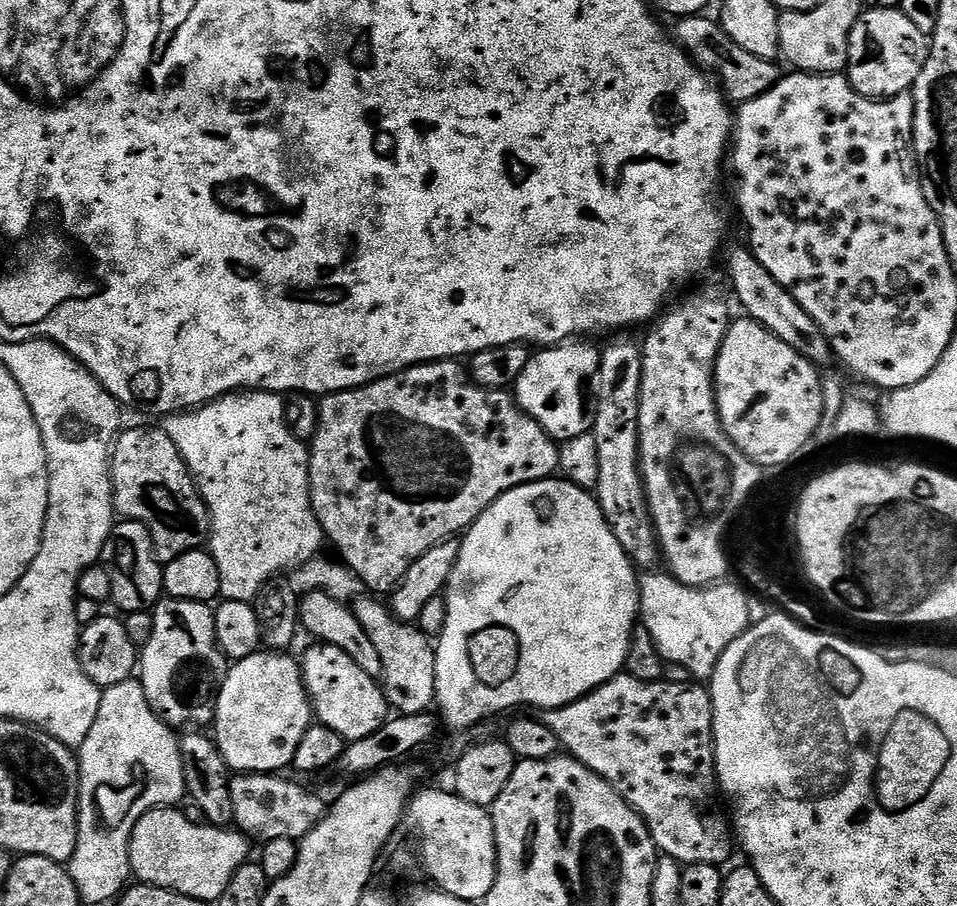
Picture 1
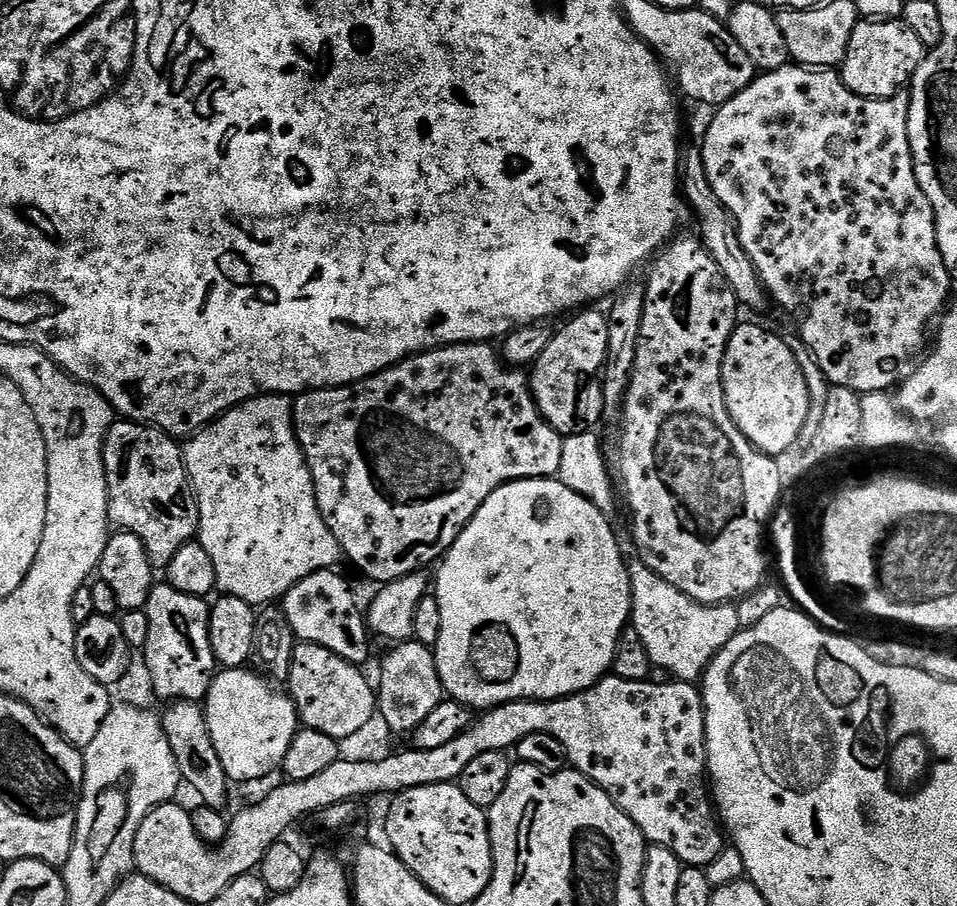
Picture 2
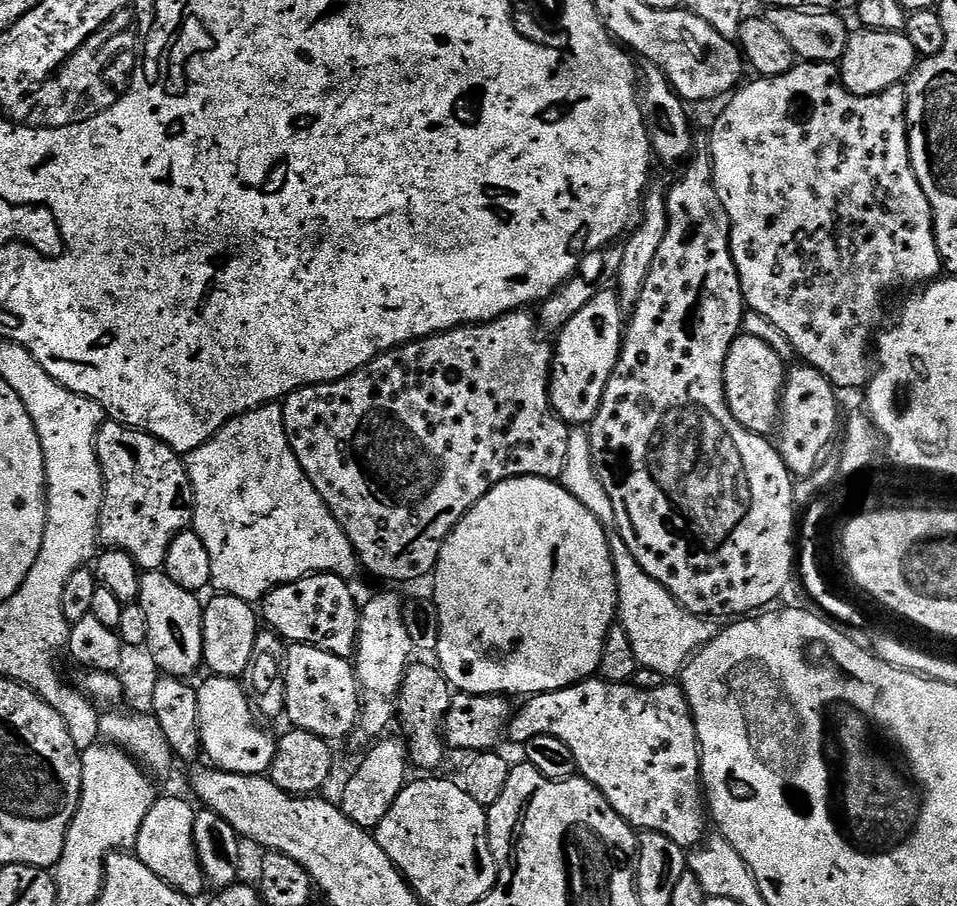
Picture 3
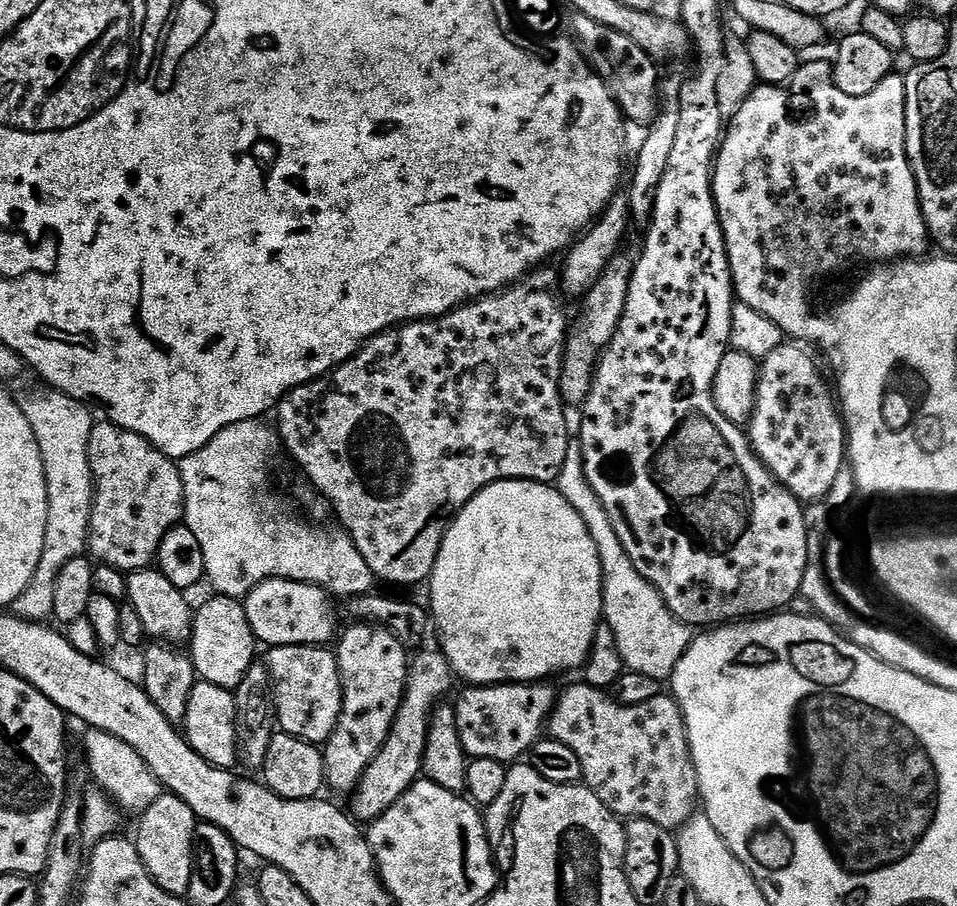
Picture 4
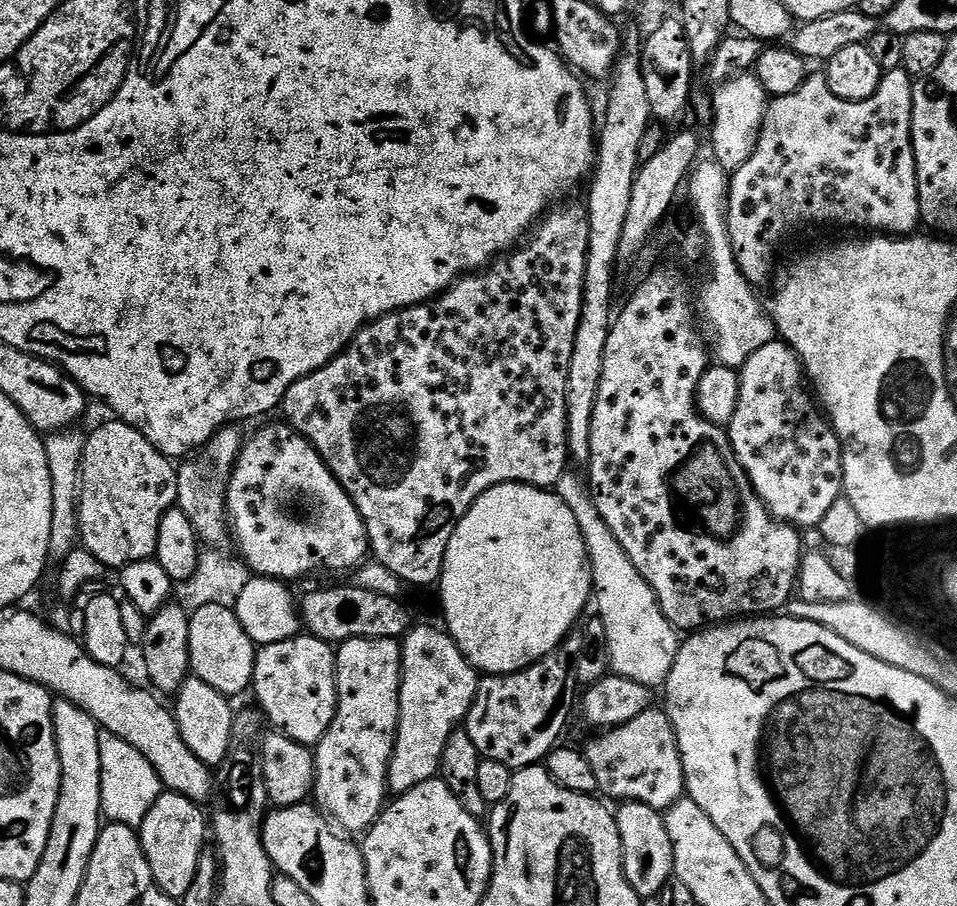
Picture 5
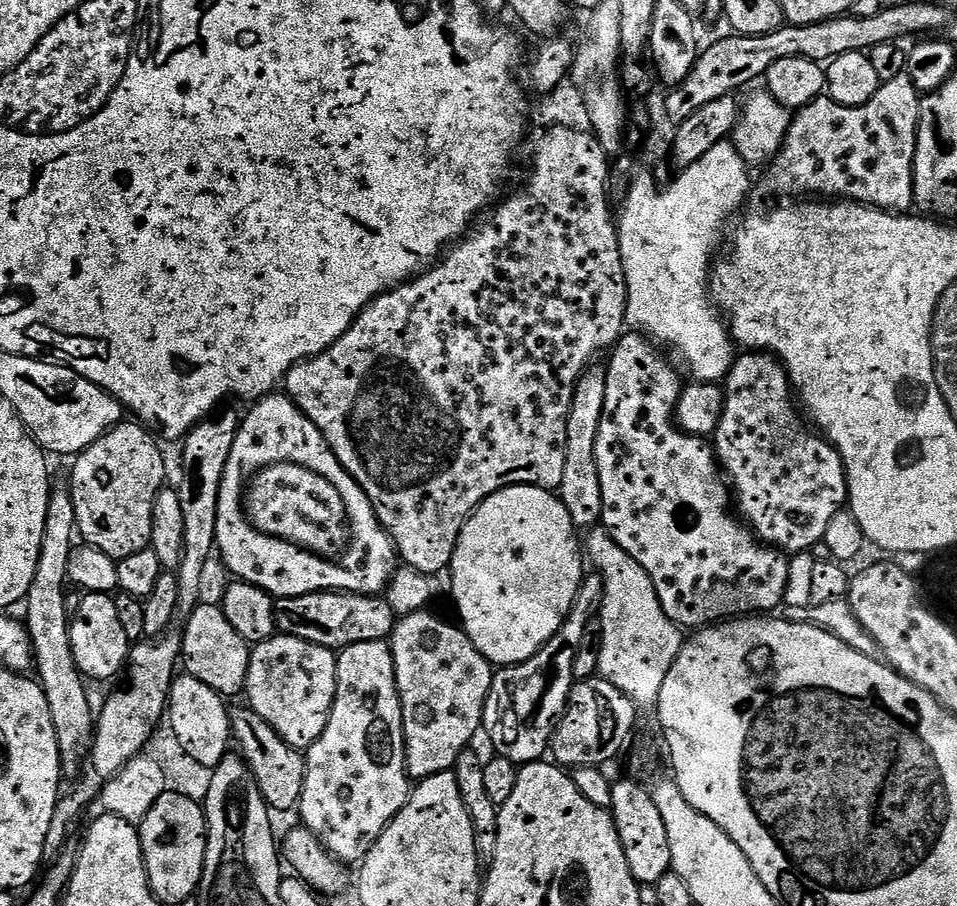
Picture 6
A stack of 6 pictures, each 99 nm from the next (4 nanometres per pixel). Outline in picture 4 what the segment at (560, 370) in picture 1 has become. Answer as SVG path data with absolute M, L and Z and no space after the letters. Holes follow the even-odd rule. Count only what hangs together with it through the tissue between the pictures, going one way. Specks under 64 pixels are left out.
M618 254L609 262L608 268L587 295L586 302L590 308L585 312L580 324L573 327L568 337L564 366L560 377L561 396L569 407L581 407L588 399L599 358L609 342L613 340L622 314L625 312L626 298L629 296L632 272L635 268L636 260L633 257Z

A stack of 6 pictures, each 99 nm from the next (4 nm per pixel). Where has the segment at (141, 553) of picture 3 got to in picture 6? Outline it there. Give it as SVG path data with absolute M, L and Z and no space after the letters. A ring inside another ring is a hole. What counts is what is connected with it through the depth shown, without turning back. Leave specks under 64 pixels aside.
M121 422L108 429L106 434L102 434L102 438L98 438L98 442L94 442L85 452L81 452L79 456L75 457L73 464L76 465L72 468L72 484L70 483L72 501L74 502L74 514L76 515L76 532L78 533L79 539L83 541L85 545L99 550L102 555L106 556L107 559L112 562L119 562L130 558L130 554L138 554L143 548L151 545L152 507L154 506L156 496L159 494L160 489L165 487L166 484L166 480L164 480L164 456L160 453L159 446L156 445L157 437L139 422L128 423L129 422Z

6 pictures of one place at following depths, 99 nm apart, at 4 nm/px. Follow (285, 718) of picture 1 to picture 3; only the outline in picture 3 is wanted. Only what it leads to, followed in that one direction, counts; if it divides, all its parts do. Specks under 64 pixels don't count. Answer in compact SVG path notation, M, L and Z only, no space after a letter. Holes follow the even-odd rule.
M209 675L207 679L204 685L201 683L196 689L203 755L208 755L212 759L209 761L223 772L247 776L267 773L276 753L277 737L271 736L263 728L265 725L258 719L243 683L231 676Z

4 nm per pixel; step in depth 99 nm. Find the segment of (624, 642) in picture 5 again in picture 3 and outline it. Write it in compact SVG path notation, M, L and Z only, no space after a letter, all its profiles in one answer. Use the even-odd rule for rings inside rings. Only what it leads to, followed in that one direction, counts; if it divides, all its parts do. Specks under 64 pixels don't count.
M573 427L569 431L568 445L566 446L566 466L562 470L559 483L564 485L564 489L571 496L578 498L578 502L582 502L582 506L586 506L586 510L590 510L594 514L594 518L598 518L598 522L608 529L608 545L612 551L616 585L618 586L618 602L620 603L618 623L626 630L626 634L630 634L630 646L634 646L637 665L641 668L658 670L658 674L662 674L666 678L679 677L683 673L684 665L692 659L693 655L716 637L717 625L712 625L715 623L711 619L694 616L692 613L684 611L679 602L663 586L654 582L654 578L650 578L650 574L646 574L642 570L642 566L638 566L634 554L630 554L626 542L622 542L622 534L616 529L614 505L610 503L610 494L606 494L606 486L602 486L602 478L598 478L594 468L594 454L590 450L587 427Z

